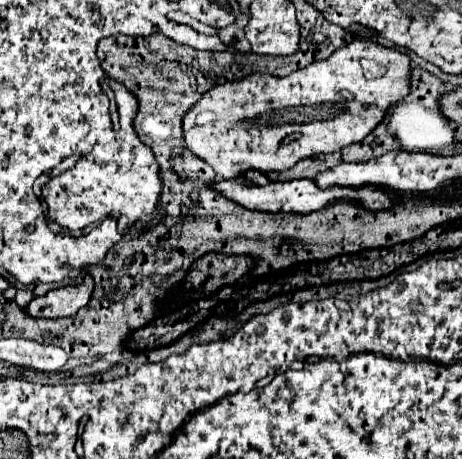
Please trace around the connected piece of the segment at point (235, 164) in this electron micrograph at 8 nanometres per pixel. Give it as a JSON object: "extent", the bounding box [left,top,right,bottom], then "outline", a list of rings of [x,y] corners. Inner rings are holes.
{"extent":[183,40,411,178],"outline":[[[355,40],[351,44],[335,50],[327,60],[319,60],[303,70],[297,70],[285,78],[269,74],[251,74],[239,82],[229,82],[211,88],[203,98],[183,116],[183,132],[187,148],[213,166],[219,178],[235,178],[245,170],[289,170],[301,158],[315,154],[337,152],[353,142],[361,142],[387,114],[391,106],[401,102],[411,92],[411,60],[407,54],[385,48],[377,42]],[[361,58],[373,58],[379,66],[385,68],[383,78],[367,80],[361,72]]]}

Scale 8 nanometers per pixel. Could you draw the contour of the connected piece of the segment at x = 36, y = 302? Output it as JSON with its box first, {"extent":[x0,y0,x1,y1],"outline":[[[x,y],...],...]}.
{"extent":[27,274,93,318],"outline":[[[87,274],[77,286],[61,286],[47,292],[41,298],[33,298],[27,304],[27,312],[35,318],[65,318],[77,314],[83,308],[93,292],[93,278]]]}

